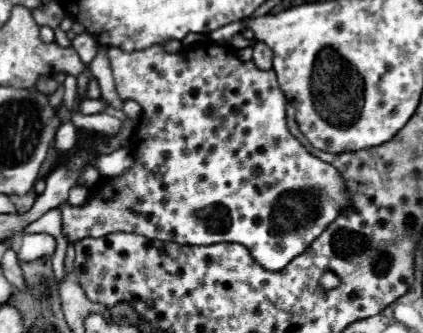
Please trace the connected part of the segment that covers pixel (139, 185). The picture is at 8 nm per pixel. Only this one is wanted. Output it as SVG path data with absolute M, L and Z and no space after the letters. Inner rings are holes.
M199 42L193 48L185 48L177 54L169 54L163 50L163 46L155 44L149 46L147 50L133 50L133 52L125 52L119 48L109 48L109 60L111 60L111 68L113 68L113 76L115 76L115 86L117 92L121 96L121 100L135 100L141 104L143 114L141 120L135 128L135 136L133 136L133 154L135 154L135 166L109 182L101 182L93 188L93 192L89 194L89 200L85 206L69 206L63 204L61 206L61 214L63 214L63 234L67 240L77 242L83 240L87 236L91 238L101 238L107 236L111 232L133 232L133 234L141 234L145 238L157 238L157 240L169 240L169 242L177 242L177 244L217 244L217 242L237 242L243 244L251 256L267 270L281 270L285 268L293 258L297 258L299 254L303 254L311 242L315 238L319 238L319 234L323 230L327 230L327 226L331 222L335 222L335 218L347 210L349 206L353 206L353 200L347 192L347 182L343 180L343 176L339 174L339 170L335 170L335 166L311 156L297 138L291 136L291 132L287 130L285 124L285 108L287 108L287 100L283 96L283 92L279 90L277 78L273 70L259 70L255 68L253 62L243 62L239 60L235 54L231 54L231 50L227 46L219 46L219 44L209 44ZM209 208L209 216L197 216L195 212L207 210Z

